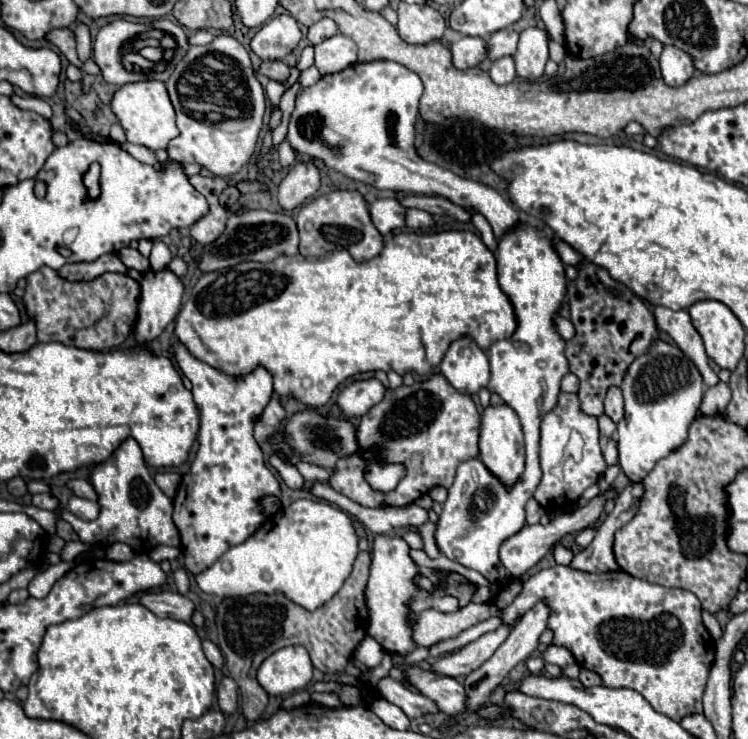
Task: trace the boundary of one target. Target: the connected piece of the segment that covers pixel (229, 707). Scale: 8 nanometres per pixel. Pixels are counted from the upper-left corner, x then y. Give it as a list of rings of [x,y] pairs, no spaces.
[[[225,676],[217,688],[217,702],[221,712],[233,714],[237,710],[237,684],[233,678]]]

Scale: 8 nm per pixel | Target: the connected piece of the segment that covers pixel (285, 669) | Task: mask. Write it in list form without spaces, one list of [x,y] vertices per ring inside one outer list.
[[[285,646],[273,652],[257,670],[257,680],[271,696],[307,688],[313,680],[313,664],[305,646]]]

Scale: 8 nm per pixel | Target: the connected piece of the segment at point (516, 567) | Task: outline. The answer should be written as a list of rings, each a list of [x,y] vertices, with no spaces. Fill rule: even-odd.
[[[607,492],[607,494],[603,494],[603,496],[595,496],[585,508],[579,508],[579,510],[575,510],[575,512],[565,512],[565,514],[553,518],[547,526],[543,526],[543,524],[533,524],[533,526],[529,526],[529,524],[527,524],[527,526],[521,528],[521,532],[517,532],[515,536],[507,538],[507,540],[503,542],[503,546],[501,546],[501,550],[499,550],[499,556],[501,556],[501,562],[503,562],[503,566],[507,568],[509,576],[521,578],[521,576],[523,576],[531,566],[535,566],[563,536],[567,536],[567,534],[577,534],[577,532],[581,532],[583,528],[587,528],[587,526],[599,522],[599,518],[601,518],[601,514],[603,514],[605,500],[611,498],[611,496],[613,496],[613,492]]]

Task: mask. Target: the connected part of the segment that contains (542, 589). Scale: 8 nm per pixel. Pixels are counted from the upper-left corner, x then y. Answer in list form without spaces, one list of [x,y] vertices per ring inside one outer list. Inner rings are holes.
[[[553,566],[525,580],[523,590],[505,610],[493,604],[469,602],[451,614],[437,610],[412,612],[409,624],[413,642],[417,648],[429,648],[495,614],[507,624],[517,624],[517,614],[527,612],[537,600],[545,600],[551,608],[549,628],[555,632],[553,644],[569,648],[577,664],[597,672],[605,686],[633,688],[657,712],[677,722],[683,716],[703,712],[701,698],[715,660],[715,640],[701,622],[701,602],[689,590],[651,584],[627,572],[589,574],[567,566]]]

